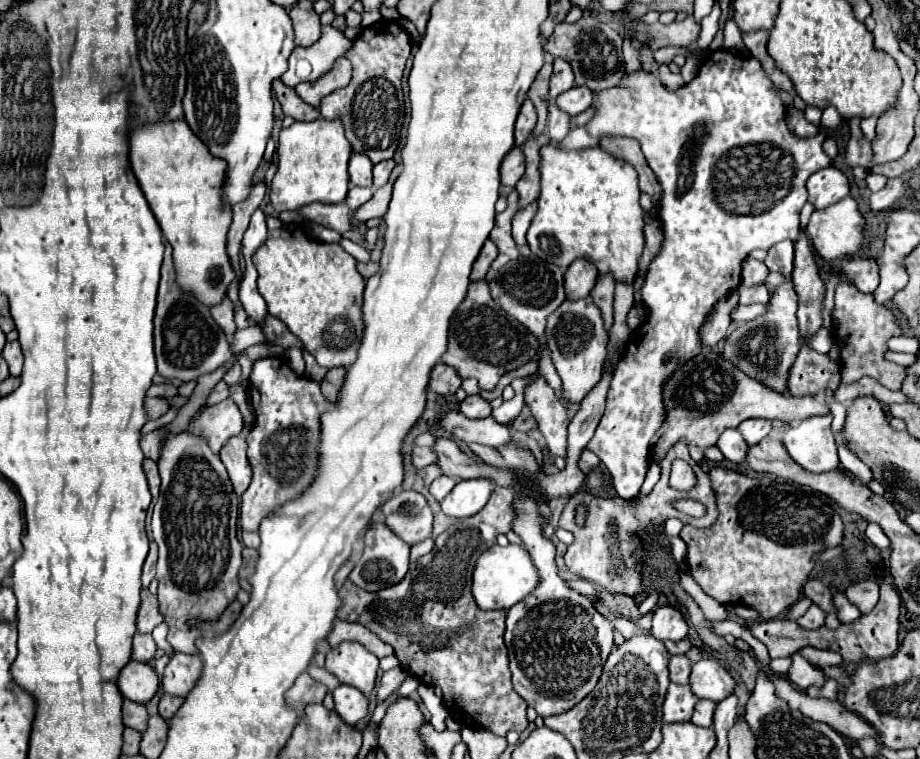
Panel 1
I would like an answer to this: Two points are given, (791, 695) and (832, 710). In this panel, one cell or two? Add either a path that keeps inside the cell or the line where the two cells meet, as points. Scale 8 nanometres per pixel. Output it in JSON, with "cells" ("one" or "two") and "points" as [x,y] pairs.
{"cells":"one","points":[[812,707]]}

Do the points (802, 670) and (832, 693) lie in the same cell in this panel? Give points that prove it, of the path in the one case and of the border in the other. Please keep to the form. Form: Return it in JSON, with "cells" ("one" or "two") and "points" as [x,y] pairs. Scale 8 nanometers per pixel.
{"cells":"two","points":[[806,692],[808,690],[808,687],[811,687],[812,685],[822,686],[823,682],[825,681],[825,676]]}

